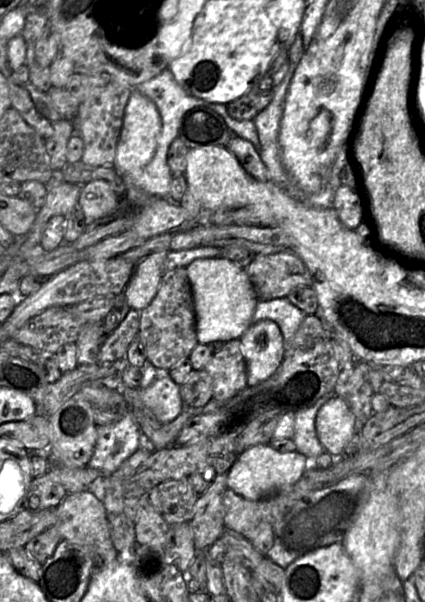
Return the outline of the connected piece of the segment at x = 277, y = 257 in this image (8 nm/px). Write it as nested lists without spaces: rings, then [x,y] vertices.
[[[293,251],[260,254],[245,268],[259,300],[284,298],[298,287],[311,287],[311,274]]]

